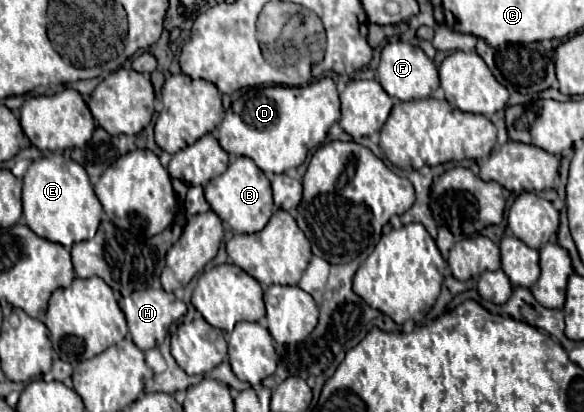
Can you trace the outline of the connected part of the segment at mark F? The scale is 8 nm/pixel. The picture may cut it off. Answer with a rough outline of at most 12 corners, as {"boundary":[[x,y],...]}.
{"boundary":[[389,42],[377,80],[399,100],[429,98],[439,88],[419,46]]}

